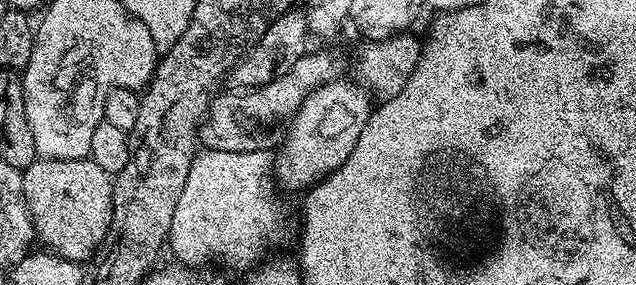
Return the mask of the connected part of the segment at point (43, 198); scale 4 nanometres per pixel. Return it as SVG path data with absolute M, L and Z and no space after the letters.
M37 157L29 167L22 171L22 193L26 197L28 212L36 230L36 239L51 254L60 255L75 263L83 264L91 260L102 245L110 229L112 216L112 180L113 176L101 169L92 158L86 159L41 159Z

